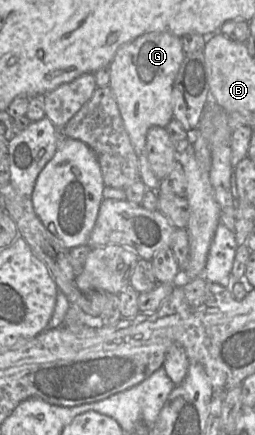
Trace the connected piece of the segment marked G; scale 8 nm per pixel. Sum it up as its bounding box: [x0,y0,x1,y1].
[110,33,185,191]

